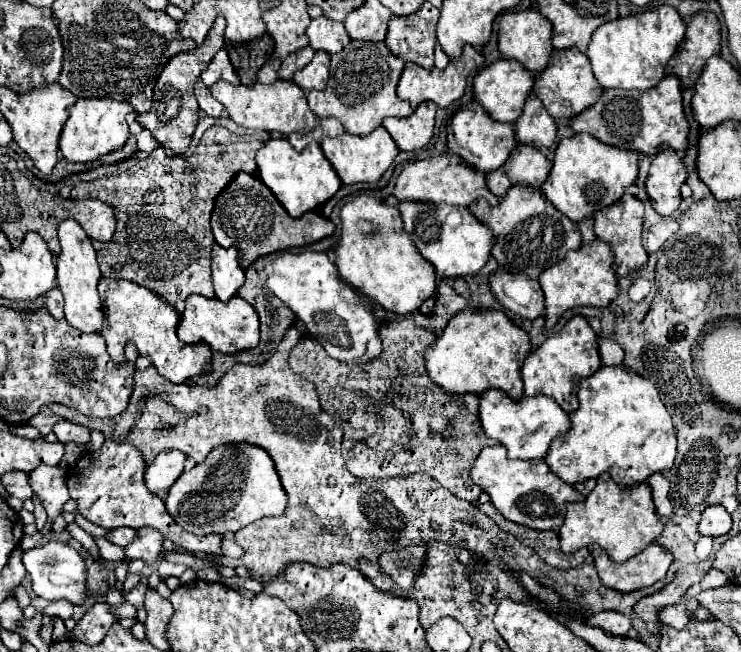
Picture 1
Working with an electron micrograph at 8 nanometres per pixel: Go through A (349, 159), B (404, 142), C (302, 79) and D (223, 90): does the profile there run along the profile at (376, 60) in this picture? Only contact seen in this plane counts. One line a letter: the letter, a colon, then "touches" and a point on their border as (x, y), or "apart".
A: touches (362, 136)
B: touches (397, 116)
C: touches (327, 79)
D: touches (310, 108)

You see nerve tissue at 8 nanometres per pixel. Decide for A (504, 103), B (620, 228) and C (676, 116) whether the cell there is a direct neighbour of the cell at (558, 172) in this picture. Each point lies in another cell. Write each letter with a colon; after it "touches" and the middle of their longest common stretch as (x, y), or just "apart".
A: apart
B: touches (610, 204)
C: touches (607, 143)

